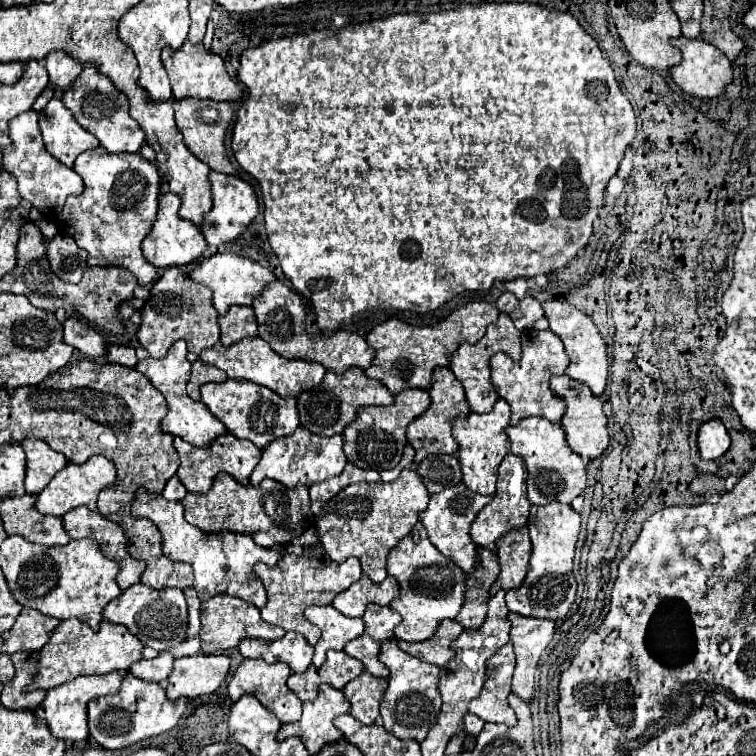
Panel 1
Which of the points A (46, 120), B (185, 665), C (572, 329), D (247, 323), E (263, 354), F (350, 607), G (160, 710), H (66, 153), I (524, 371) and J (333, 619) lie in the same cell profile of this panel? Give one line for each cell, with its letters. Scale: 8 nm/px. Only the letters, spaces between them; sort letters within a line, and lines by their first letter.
A H
B
C
D
E
F
G
I
J

